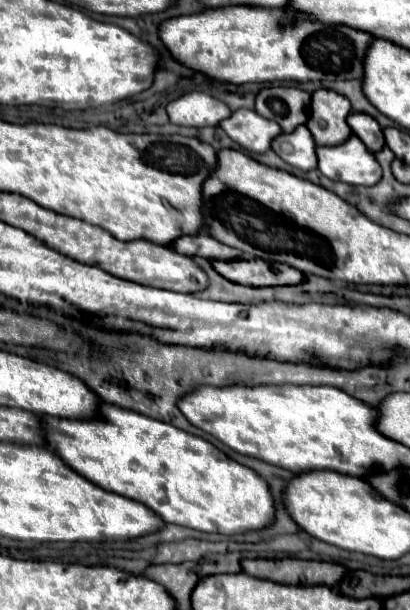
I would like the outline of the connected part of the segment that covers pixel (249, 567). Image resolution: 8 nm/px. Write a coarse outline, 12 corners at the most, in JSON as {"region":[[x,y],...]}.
{"region":[[244,559],[242,571],[284,585],[336,585],[344,567]]}

